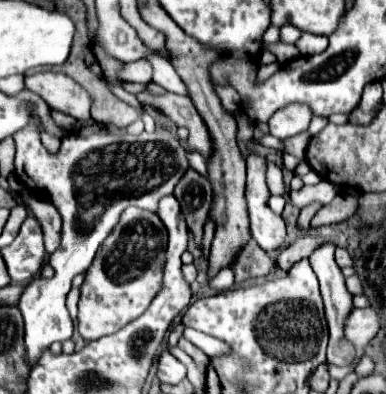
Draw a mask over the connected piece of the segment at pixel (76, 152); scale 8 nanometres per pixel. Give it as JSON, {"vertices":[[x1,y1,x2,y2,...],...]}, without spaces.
{"vertices":[[36,114,30,117,26,130,16,132,16,176,28,190,40,190,50,194,52,204,62,214,62,242,60,248,48,256,54,276,44,280,36,276,26,286,22,294,20,312,24,316,26,334,26,366,32,370,42,352,50,348,52,342,64,342,72,336,74,322,66,308,66,294,72,288,76,274,88,270,96,250,110,236,118,224,122,212,128,206,138,206,140,210,158,212,158,202,164,196,174,194,176,184,190,170,188,148,180,144,178,136,170,134,162,126,156,126,156,132,134,134,88,134,68,132,62,138,58,152,48,152,34,126]]}

